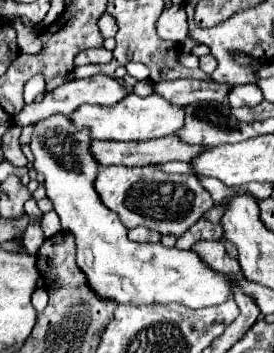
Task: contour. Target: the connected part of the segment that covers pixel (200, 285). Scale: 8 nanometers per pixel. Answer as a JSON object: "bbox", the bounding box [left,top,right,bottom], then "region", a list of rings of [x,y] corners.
{"bbox":[30,114,232,308],"region":[[[54,114],[52,118],[40,120],[34,126],[30,148],[34,152],[34,168],[36,172],[44,174],[44,186],[48,190],[48,198],[54,204],[54,210],[58,212],[62,220],[62,228],[76,236],[76,248],[78,248],[76,264],[84,272],[88,286],[94,290],[94,294],[100,296],[102,300],[114,300],[116,304],[170,304],[170,302],[176,302],[188,308],[204,308],[204,306],[216,306],[224,302],[232,294],[230,278],[226,274],[210,270],[210,266],[206,266],[194,250],[186,252],[178,248],[164,248],[162,244],[138,244],[138,242],[128,240],[126,228],[120,222],[118,214],[114,214],[100,202],[92,186],[98,166],[96,162],[92,162],[92,156],[88,154],[88,142],[90,138],[88,134],[84,134],[84,130],[82,132],[72,130],[72,122],[68,122],[66,116]]]}

